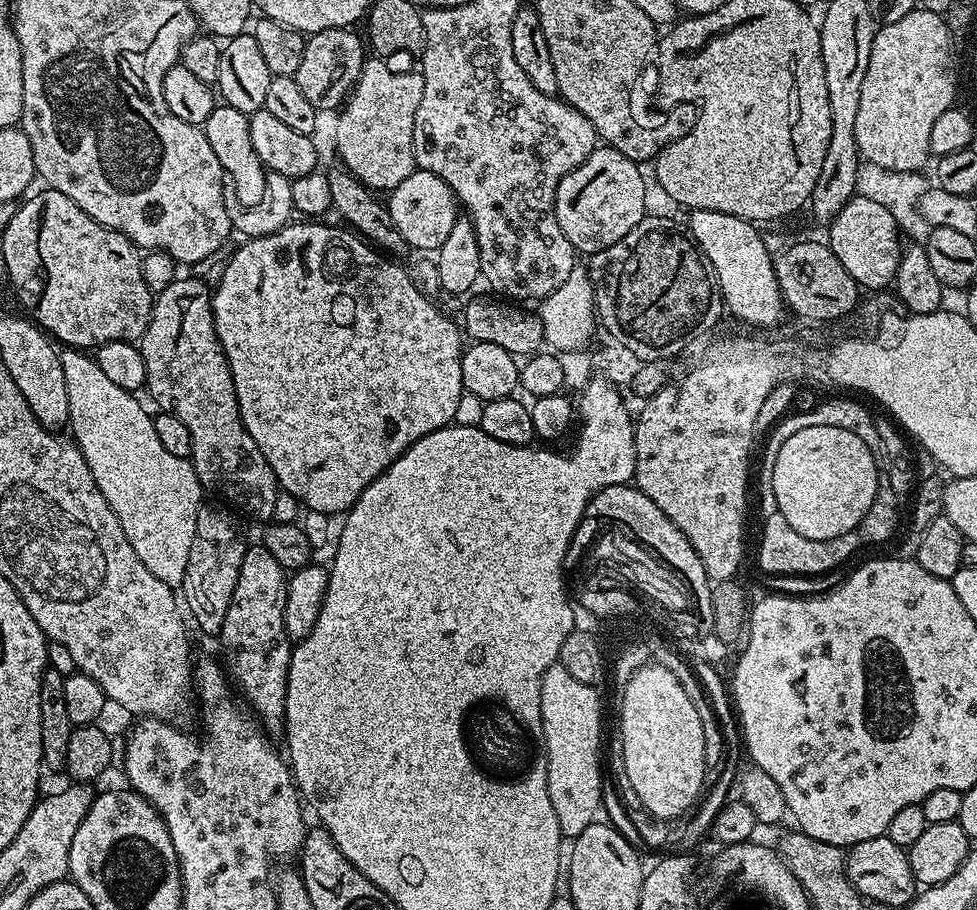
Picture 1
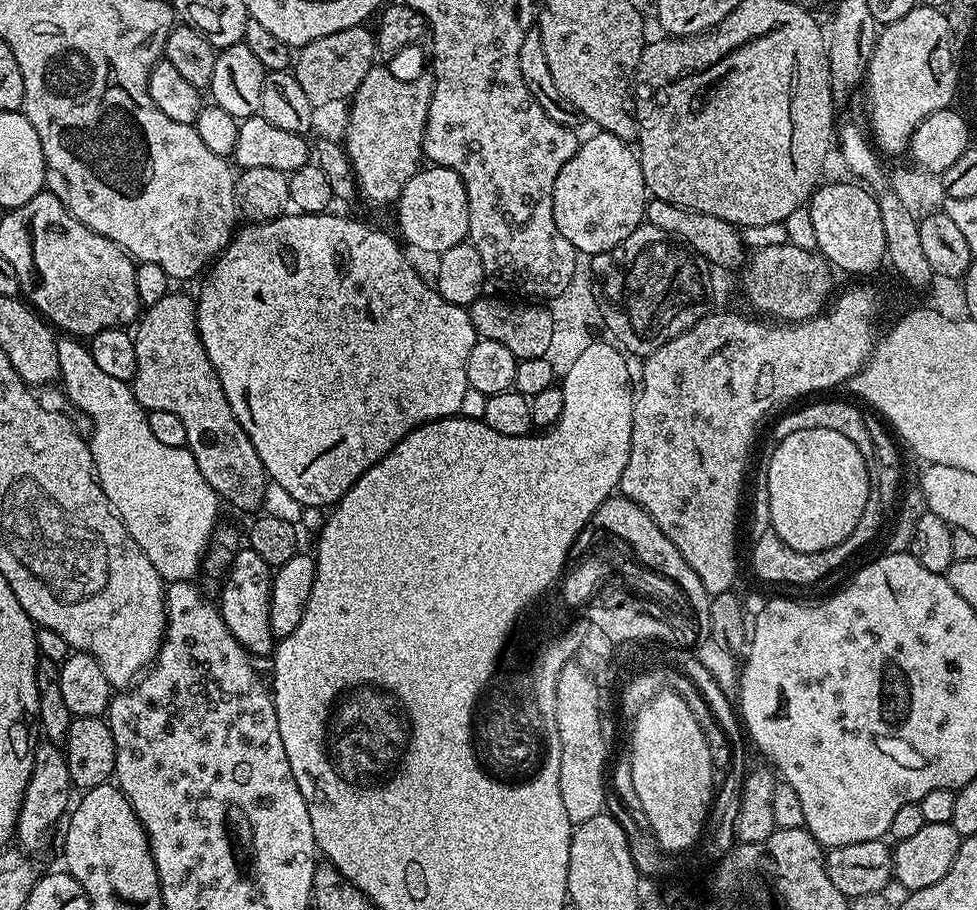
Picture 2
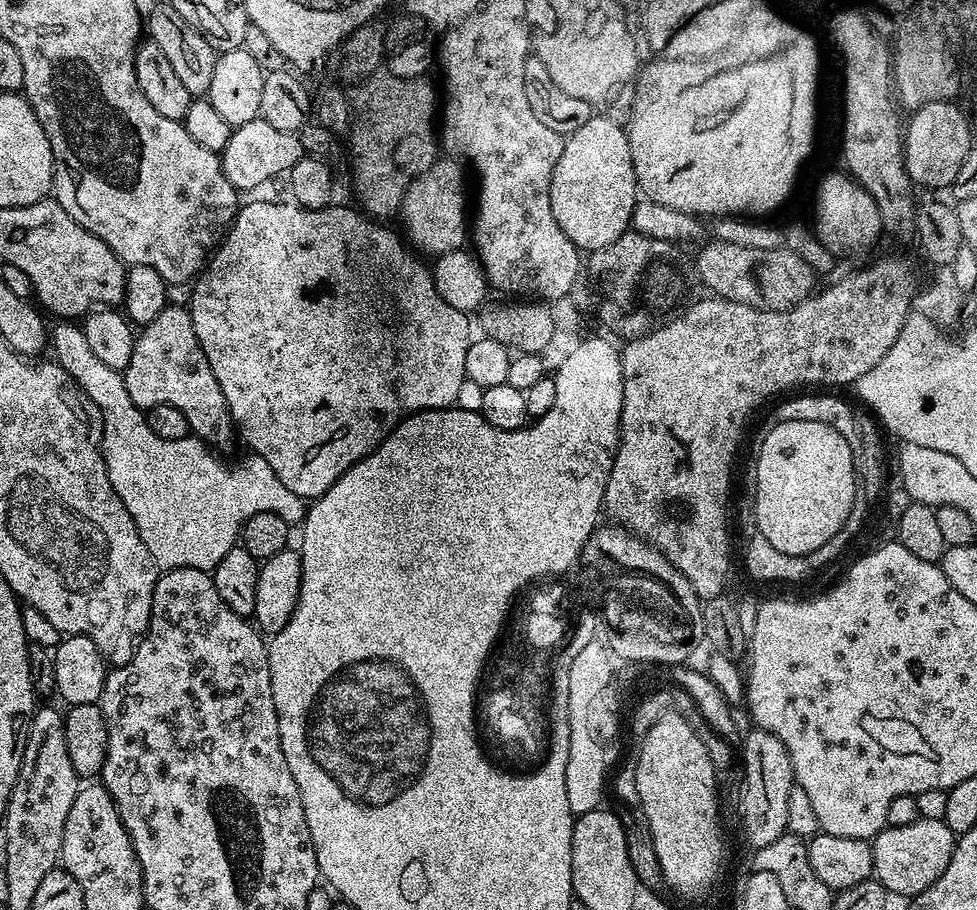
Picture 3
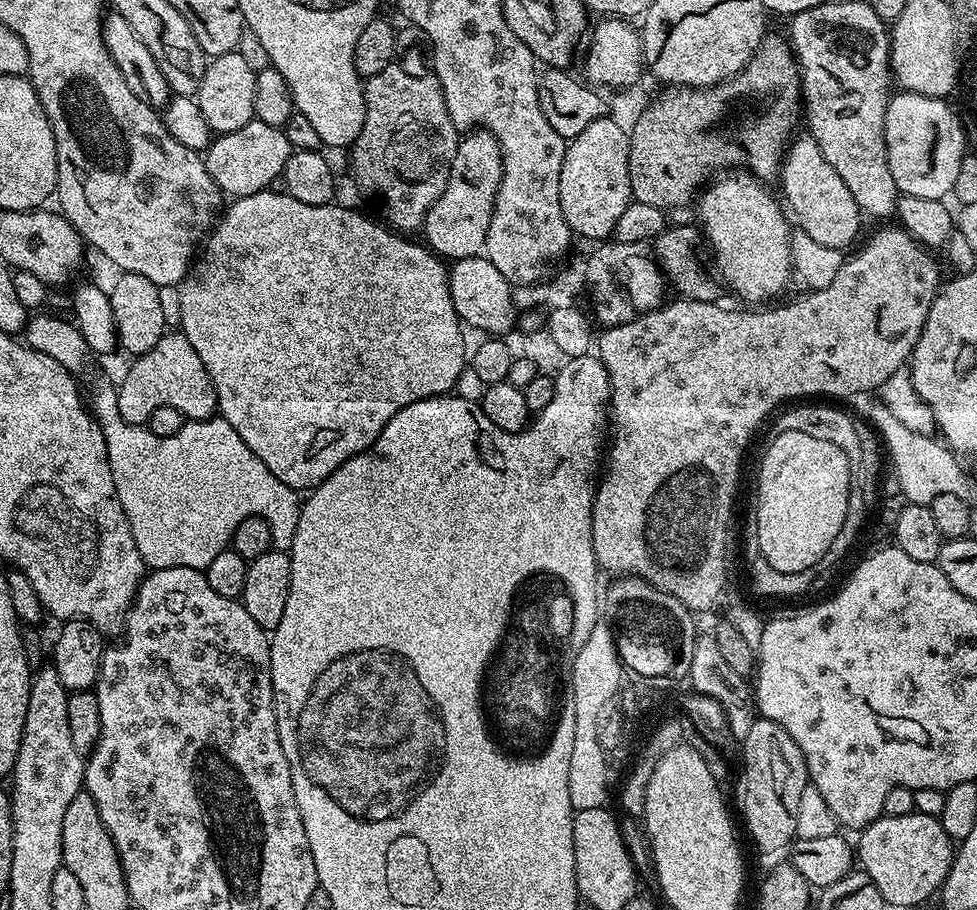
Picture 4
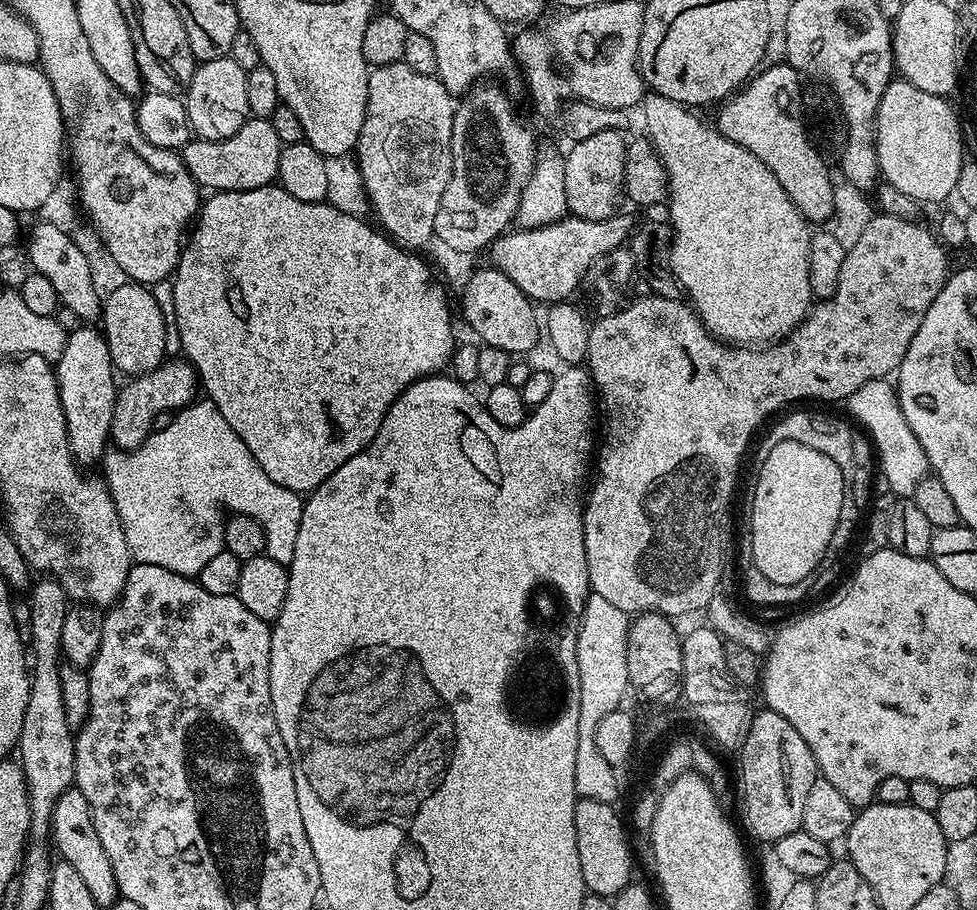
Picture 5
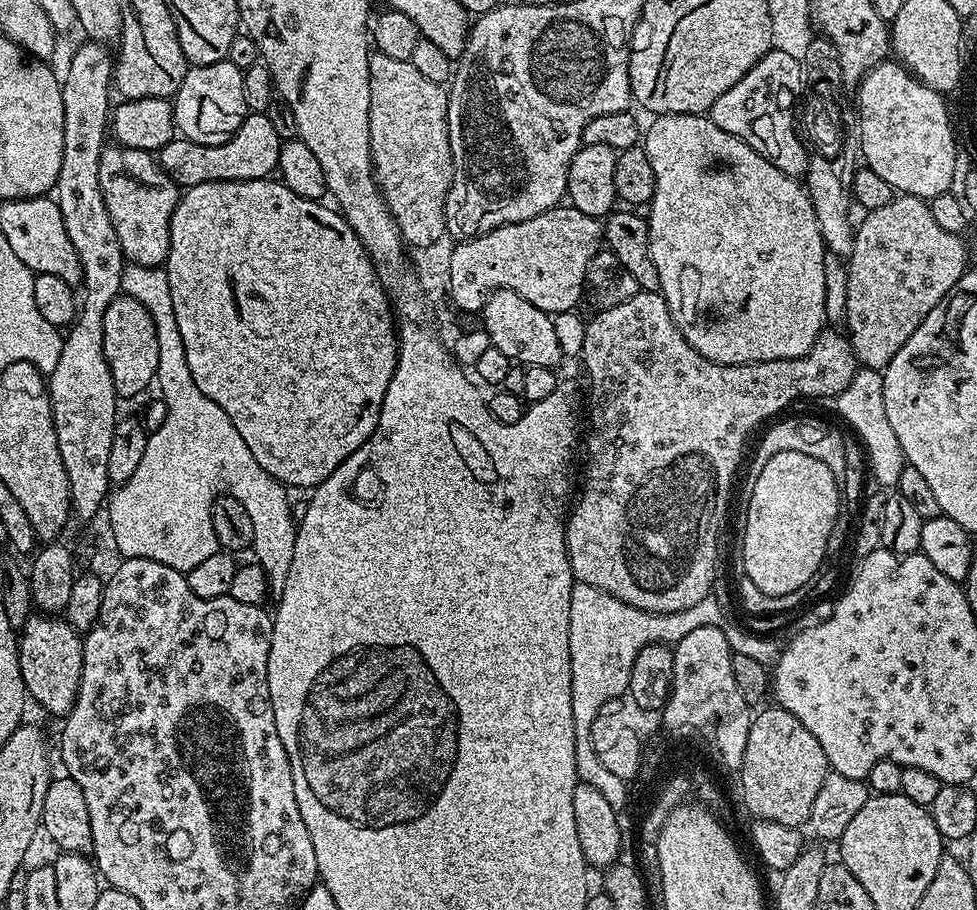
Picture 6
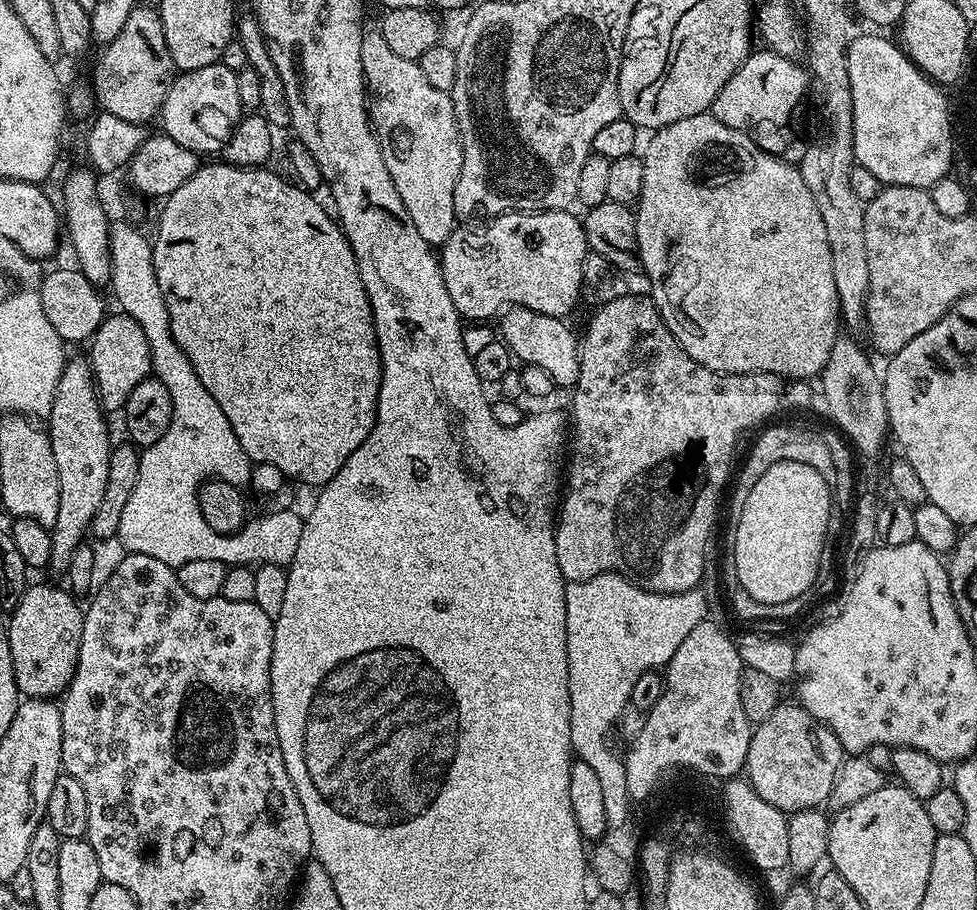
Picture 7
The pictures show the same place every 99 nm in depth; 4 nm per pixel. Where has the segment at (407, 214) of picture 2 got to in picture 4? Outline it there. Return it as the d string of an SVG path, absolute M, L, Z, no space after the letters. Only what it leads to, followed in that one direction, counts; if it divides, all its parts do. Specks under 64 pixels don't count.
M472 130L459 141L450 162L450 174L438 202L426 214L422 229L427 247L448 262L481 255L486 242L486 230L498 194L504 164L500 161L500 147L494 137L483 130Z

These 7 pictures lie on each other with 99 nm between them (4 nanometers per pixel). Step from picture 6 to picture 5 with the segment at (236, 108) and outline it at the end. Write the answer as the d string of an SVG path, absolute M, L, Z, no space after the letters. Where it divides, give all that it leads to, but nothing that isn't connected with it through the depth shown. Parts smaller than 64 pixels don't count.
M228 56L203 61L197 67L186 93L188 117L192 131L201 140L225 140L230 134L238 134L250 118L246 102L246 78L248 74Z

